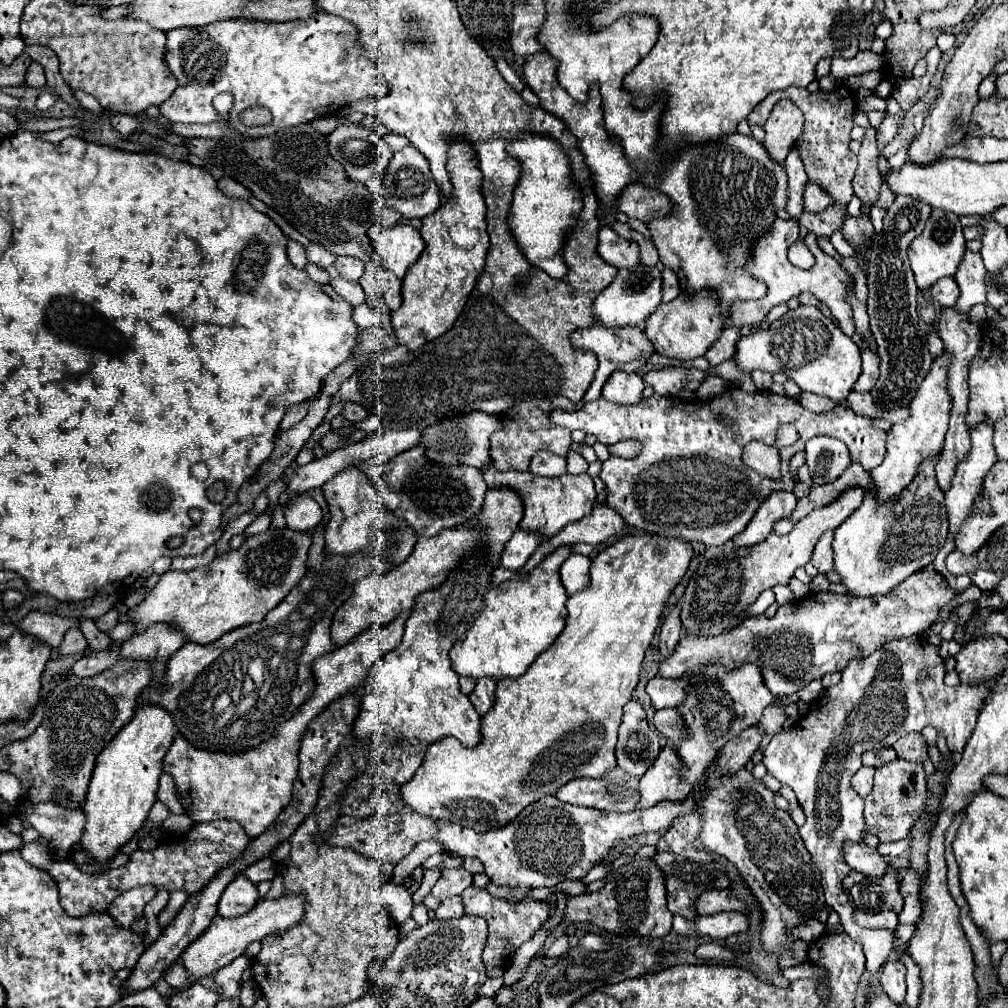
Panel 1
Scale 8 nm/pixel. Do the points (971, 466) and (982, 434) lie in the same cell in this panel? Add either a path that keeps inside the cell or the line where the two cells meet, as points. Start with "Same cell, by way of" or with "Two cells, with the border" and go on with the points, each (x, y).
Same cell, by way of (984, 453)

